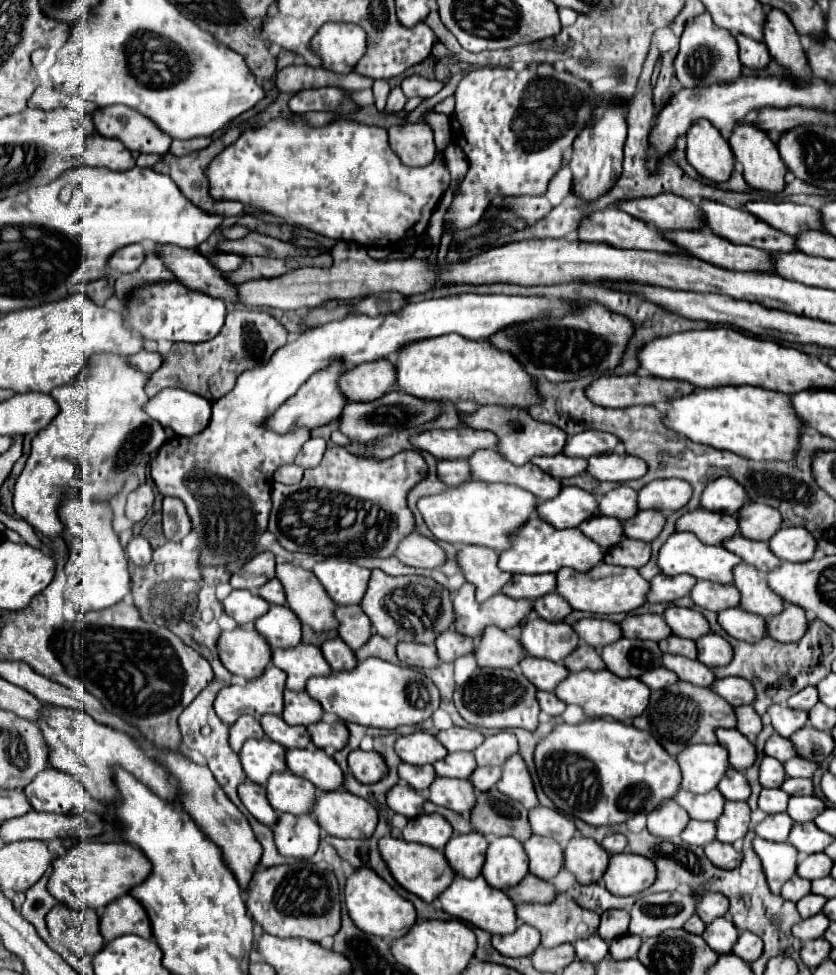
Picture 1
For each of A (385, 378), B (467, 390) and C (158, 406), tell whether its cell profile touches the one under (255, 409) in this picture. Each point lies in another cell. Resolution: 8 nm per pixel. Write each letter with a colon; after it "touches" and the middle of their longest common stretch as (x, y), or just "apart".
A: touches (365, 362)
B: touches (442, 335)
C: touches (202, 429)

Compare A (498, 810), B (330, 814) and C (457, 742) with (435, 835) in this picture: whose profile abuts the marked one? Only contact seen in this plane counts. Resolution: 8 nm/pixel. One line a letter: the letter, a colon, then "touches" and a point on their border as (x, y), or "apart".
A: apart
B: apart
C: apart

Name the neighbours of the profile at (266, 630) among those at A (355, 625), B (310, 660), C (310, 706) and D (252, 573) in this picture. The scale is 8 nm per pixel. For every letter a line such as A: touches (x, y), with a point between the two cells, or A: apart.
A: apart
B: touches (286, 647)
C: apart
D: apart

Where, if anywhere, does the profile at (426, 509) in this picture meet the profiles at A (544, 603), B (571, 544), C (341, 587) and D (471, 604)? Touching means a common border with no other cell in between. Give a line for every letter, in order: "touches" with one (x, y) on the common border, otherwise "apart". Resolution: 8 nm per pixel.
A: apart
B: touches (514, 529)
C: apart
D: apart

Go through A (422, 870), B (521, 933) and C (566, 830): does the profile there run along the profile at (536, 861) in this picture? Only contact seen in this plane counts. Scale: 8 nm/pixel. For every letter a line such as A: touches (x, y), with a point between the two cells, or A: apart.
A: apart
B: apart
C: touches (550, 838)

